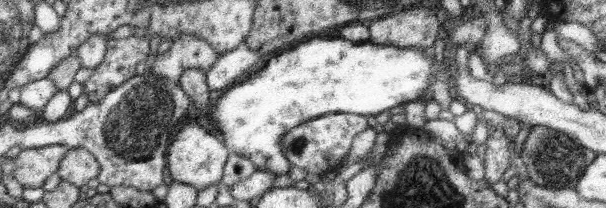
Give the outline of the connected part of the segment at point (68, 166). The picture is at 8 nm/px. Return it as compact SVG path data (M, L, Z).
M70 148L59 165L58 176L81 187L96 178L100 171L99 162L89 150Z

